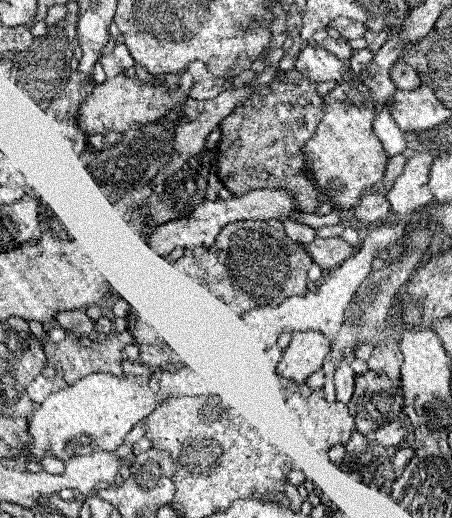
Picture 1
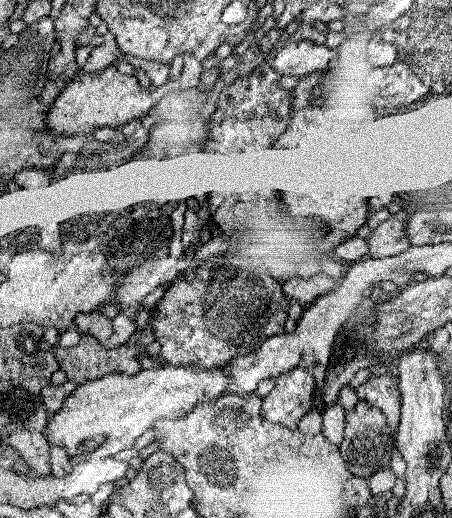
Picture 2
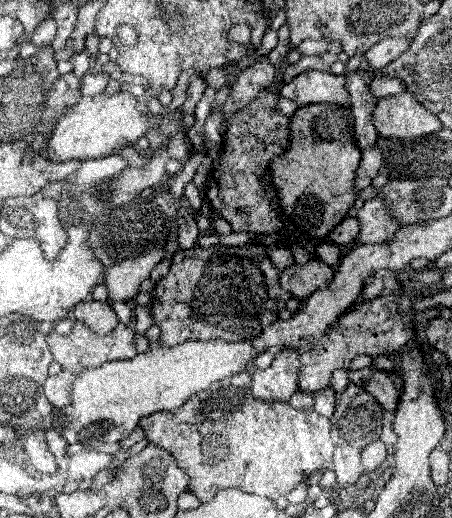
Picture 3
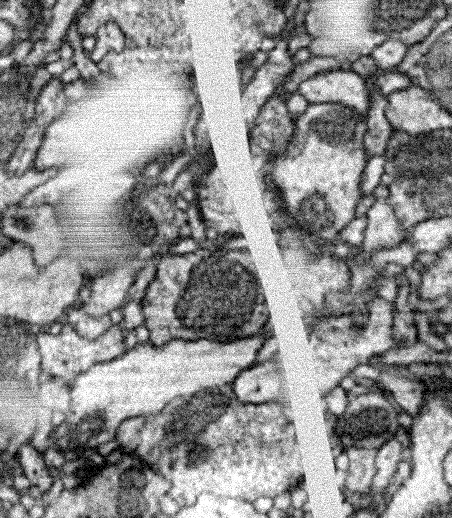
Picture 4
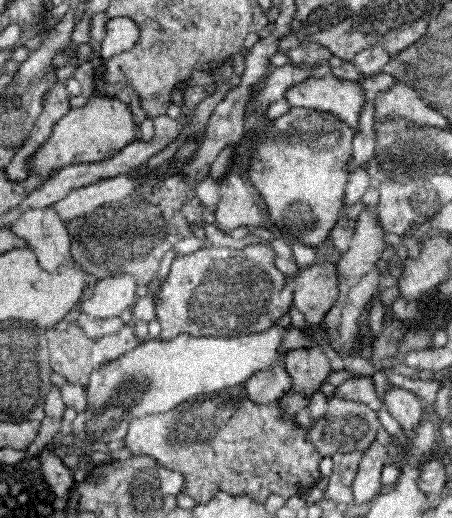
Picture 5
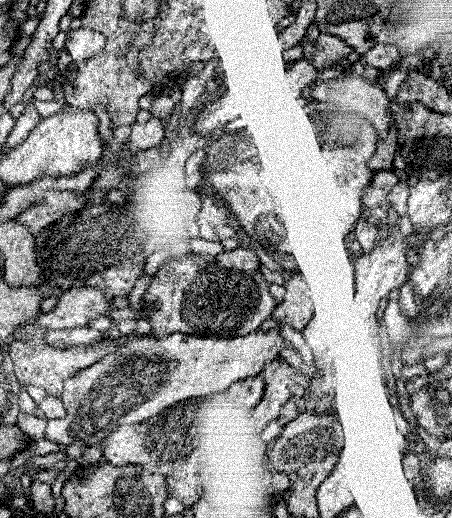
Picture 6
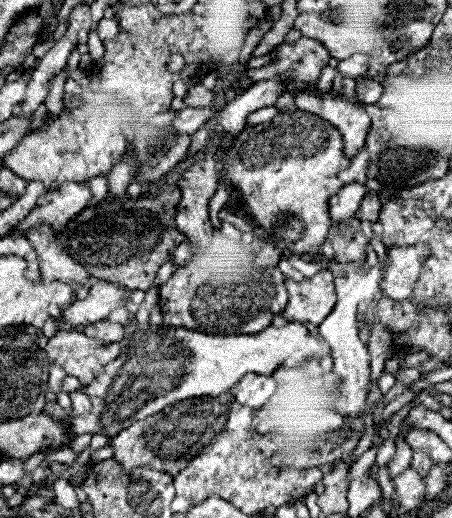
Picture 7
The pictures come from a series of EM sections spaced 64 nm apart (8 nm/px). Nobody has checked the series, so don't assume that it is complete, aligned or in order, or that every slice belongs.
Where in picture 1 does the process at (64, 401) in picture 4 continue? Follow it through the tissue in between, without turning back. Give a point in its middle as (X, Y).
(43, 387)

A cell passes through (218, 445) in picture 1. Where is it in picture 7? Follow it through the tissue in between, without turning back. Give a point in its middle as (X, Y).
(208, 446)

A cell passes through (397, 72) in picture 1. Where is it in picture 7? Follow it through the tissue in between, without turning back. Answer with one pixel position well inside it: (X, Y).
(368, 92)

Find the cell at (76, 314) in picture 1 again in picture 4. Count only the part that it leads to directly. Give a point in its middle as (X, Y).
(86, 326)

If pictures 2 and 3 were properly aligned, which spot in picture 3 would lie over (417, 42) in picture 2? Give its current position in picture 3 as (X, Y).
(426, 77)

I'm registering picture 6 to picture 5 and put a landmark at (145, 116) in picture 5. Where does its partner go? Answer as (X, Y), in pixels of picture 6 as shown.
(115, 125)

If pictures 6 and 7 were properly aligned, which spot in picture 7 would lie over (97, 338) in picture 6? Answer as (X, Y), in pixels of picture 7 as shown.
(121, 331)

